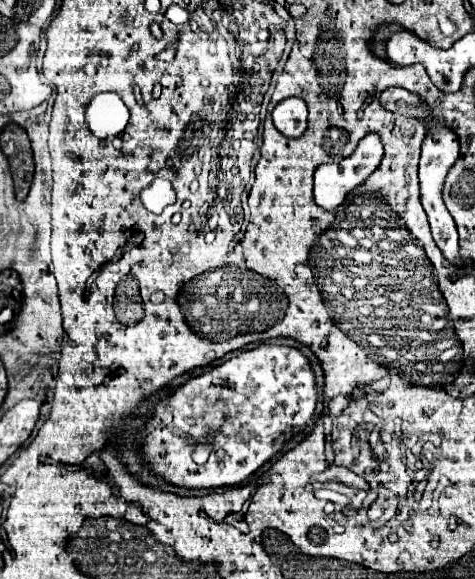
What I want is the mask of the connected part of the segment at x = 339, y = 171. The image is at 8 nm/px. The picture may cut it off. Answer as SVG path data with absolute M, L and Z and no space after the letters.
M369 132L357 146L357 150L345 158L339 163L322 164L320 165L313 178L313 195L314 200L317 202L317 206L321 206L323 210L331 212L331 210L337 210L349 192L353 192L357 186L361 186L369 176L371 172L377 170L377 166L381 164L383 160L383 142L381 142L381 136L377 132Z

